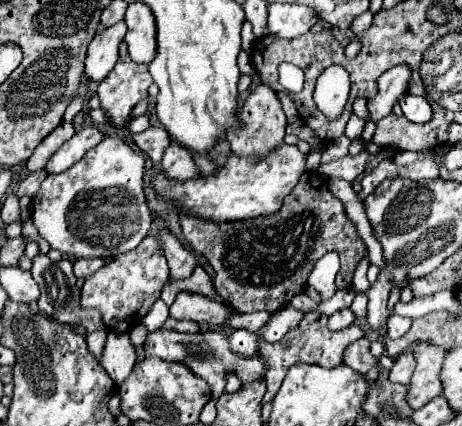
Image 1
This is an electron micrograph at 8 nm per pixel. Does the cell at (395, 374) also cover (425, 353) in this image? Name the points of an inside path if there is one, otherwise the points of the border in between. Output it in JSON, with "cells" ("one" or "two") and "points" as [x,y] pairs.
{"cells":"two","points":[[407,385],[409,384],[412,374],[414,373],[416,365],[414,349]]}

